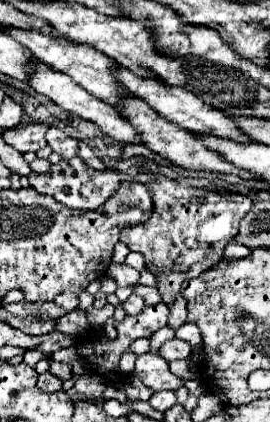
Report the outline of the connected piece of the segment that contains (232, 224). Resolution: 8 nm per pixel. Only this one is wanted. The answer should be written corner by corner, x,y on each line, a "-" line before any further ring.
142,171
136,175
136,181
146,183
146,187
152,191
154,211
144,225
122,229
120,241
130,251
144,255
146,269
156,275
156,287
162,301
170,307
168,327
178,329
186,321
186,301
180,293
182,281
198,277
222,261
224,247
238,235
242,217
252,209
252,199
236,193
204,193
200,189
186,189
160,173
154,175

